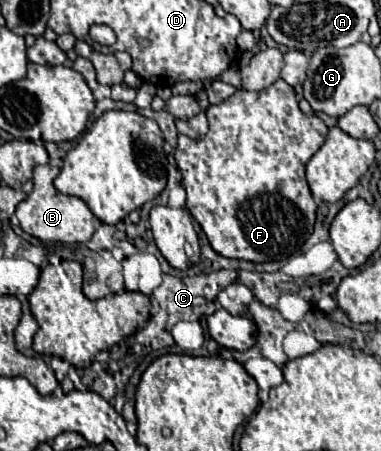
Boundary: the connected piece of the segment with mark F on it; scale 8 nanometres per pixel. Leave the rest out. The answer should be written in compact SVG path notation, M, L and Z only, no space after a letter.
M285 80L273 82L259 92L235 90L223 104L207 110L209 132L201 140L179 136L175 152L177 166L187 190L187 210L201 224L215 252L225 258L251 262L287 260L311 236L315 224L315 202L305 180L305 164L327 138L327 126L319 116L301 112L293 88Z

